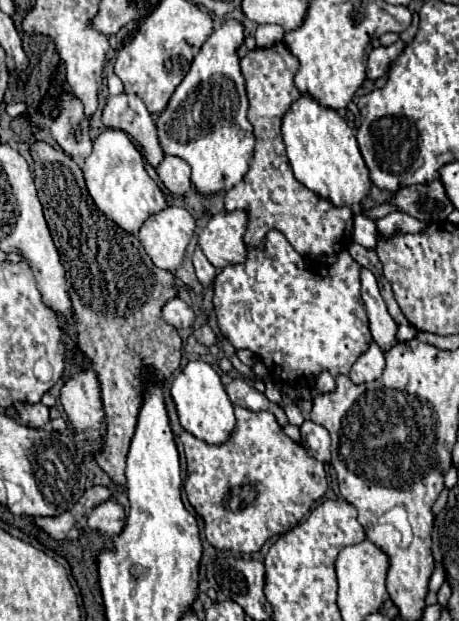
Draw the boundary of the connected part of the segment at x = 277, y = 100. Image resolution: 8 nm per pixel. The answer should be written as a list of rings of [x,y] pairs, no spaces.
[[[276,42],[270,48],[254,48],[248,50],[244,54],[244,58],[240,60],[240,68],[242,74],[246,78],[246,94],[248,94],[248,102],[250,102],[250,112],[248,112],[248,120],[254,126],[254,136],[256,136],[256,150],[254,150],[254,158],[250,162],[250,170],[246,172],[246,176],[242,178],[242,182],[238,182],[232,190],[226,192],[224,204],[226,210],[246,210],[248,212],[248,230],[244,234],[244,242],[252,248],[262,248],[266,232],[268,230],[278,230],[286,236],[286,240],[294,246],[294,250],[300,256],[320,256],[320,254],[338,254],[342,250],[346,250],[352,244],[352,210],[348,206],[334,206],[328,200],[322,200],[318,194],[314,194],[312,190],[308,190],[304,184],[300,184],[290,168],[286,150],[284,150],[284,142],[282,142],[282,116],[288,112],[288,108],[292,106],[292,102],[296,102],[300,98],[300,92],[294,86],[294,74],[298,70],[298,58],[288,50],[288,46],[284,42]]]

